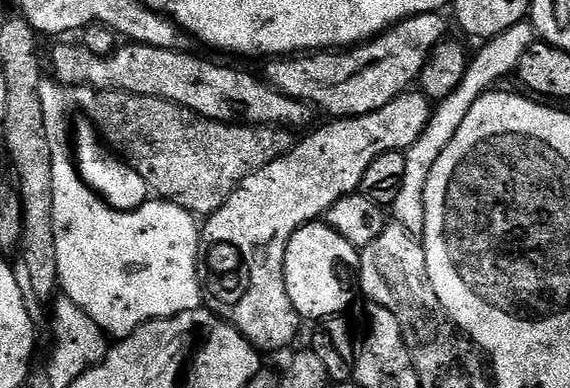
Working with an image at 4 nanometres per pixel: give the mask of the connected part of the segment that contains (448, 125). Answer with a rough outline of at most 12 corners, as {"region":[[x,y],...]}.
{"region":[[526,20],[488,39],[463,84],[404,151],[396,225],[425,232],[425,185],[471,104],[512,75],[535,40]]}

